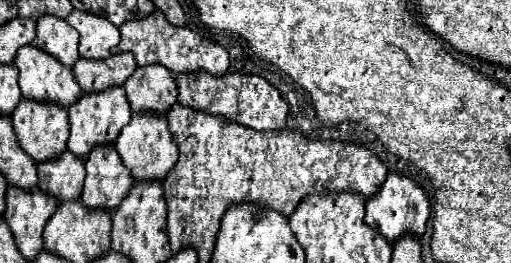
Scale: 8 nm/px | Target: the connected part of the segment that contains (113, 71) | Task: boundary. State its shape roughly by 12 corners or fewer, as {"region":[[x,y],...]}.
{"region":[[79,58],[73,76],[83,92],[123,86],[135,58]]}

